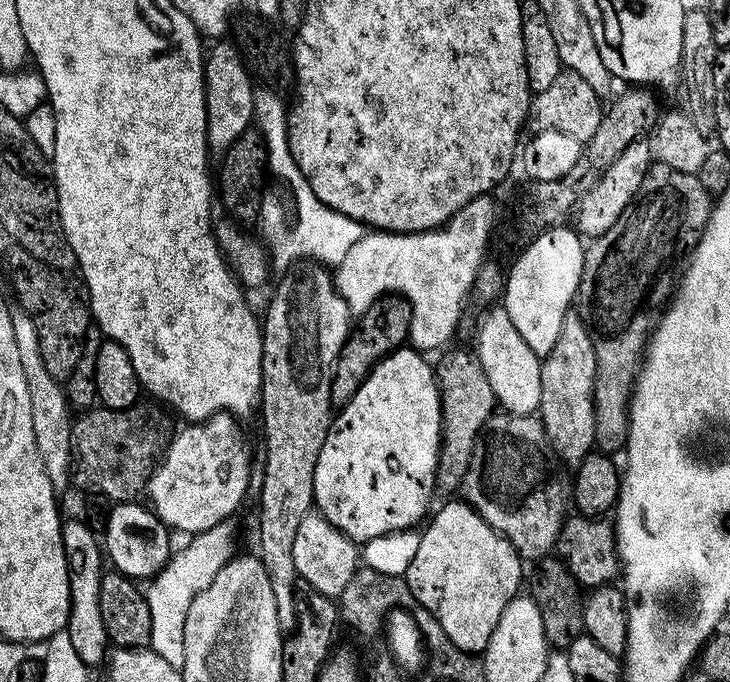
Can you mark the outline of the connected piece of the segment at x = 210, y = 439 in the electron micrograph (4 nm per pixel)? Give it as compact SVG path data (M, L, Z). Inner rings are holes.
M217 412L203 422L192 422L173 435L164 452L164 458L156 466L151 478L148 479L146 496L149 496L150 507L161 522L169 529L177 528L180 532L195 534L205 532L214 526L225 523L236 512L236 507L244 500L248 492L248 475L252 468L248 465L248 448L244 445L244 436L240 433L237 417Z

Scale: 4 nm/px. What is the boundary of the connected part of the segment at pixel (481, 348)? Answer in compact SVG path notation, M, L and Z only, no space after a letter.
M492 306L480 324L480 333L476 336L474 351L480 357L482 370L490 380L490 390L494 390L496 403L505 413L514 416L530 416L539 409L542 398L541 357L526 346L522 334L514 330L510 314L502 306Z

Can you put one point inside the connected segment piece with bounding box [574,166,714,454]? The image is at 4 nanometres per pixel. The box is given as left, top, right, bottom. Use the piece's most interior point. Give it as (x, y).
(629, 275)

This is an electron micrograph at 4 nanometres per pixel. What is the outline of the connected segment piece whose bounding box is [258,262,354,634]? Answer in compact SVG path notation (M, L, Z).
M297 262L283 273L280 285L268 304L268 313L262 316L262 378L260 379L260 398L258 401L258 413L264 423L264 477L260 480L260 549L258 555L260 561L266 566L266 575L270 578L270 590L274 590L274 607L278 610L278 626L281 633L287 634L296 626L294 614L294 590L296 589L297 574L294 570L294 538L298 534L298 526L302 518L313 511L314 501L314 466L318 466L318 454L322 454L322 442L326 442L328 428L334 419L334 405L332 402L332 367L336 359L340 357L340 351L344 340L348 337L354 324L353 313L348 311L346 302L336 292L336 282L333 273L325 265L315 262Z

